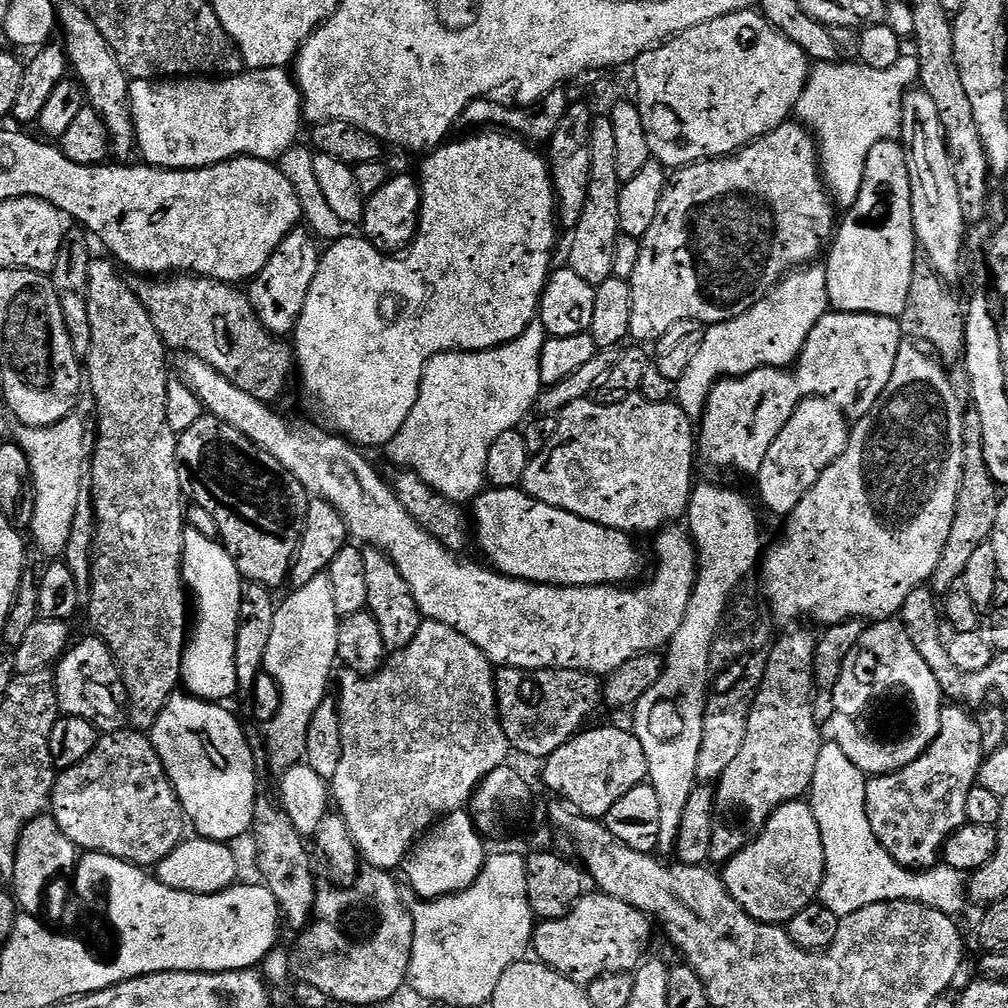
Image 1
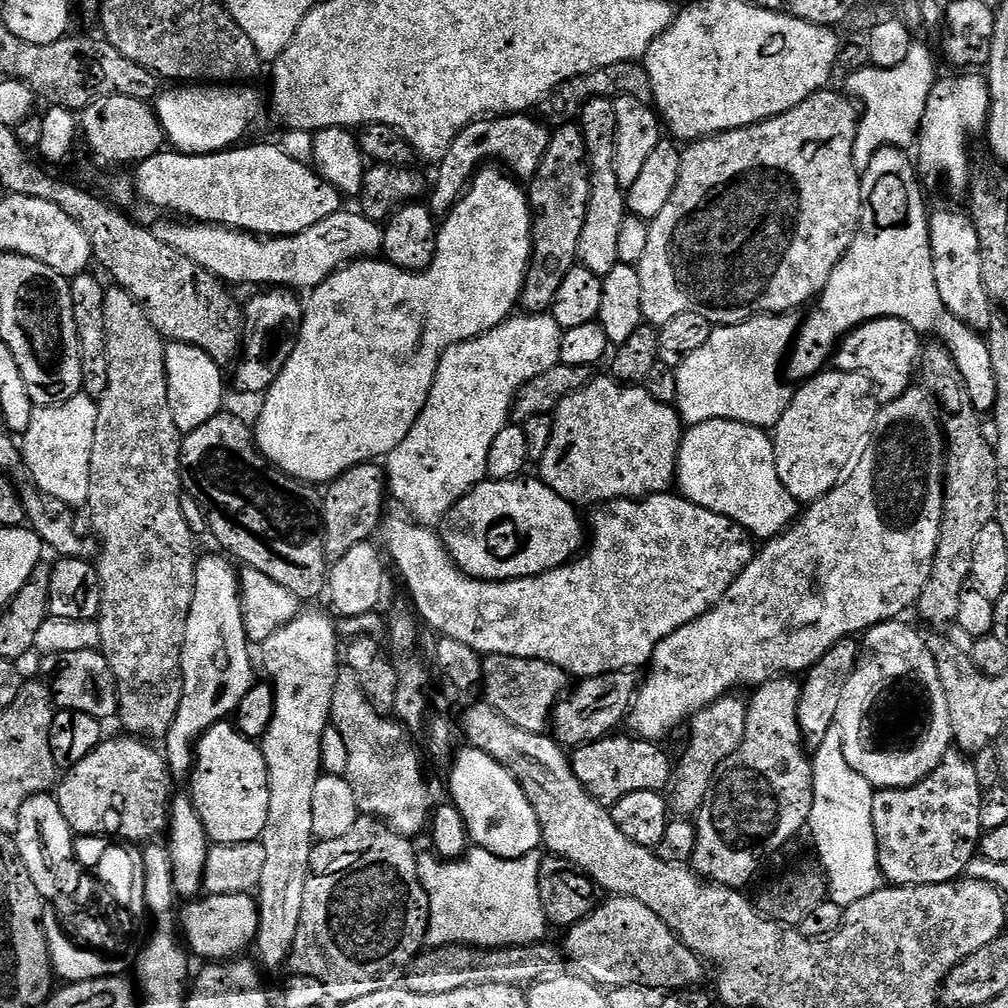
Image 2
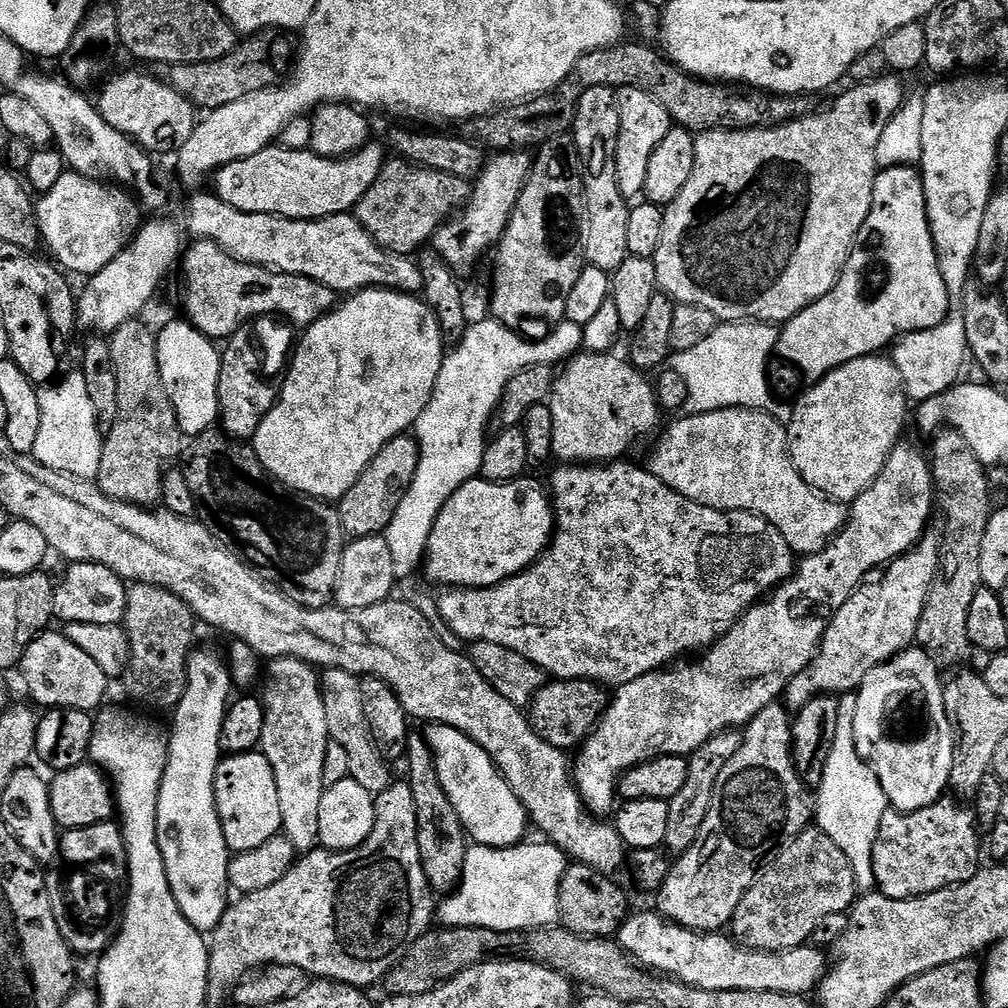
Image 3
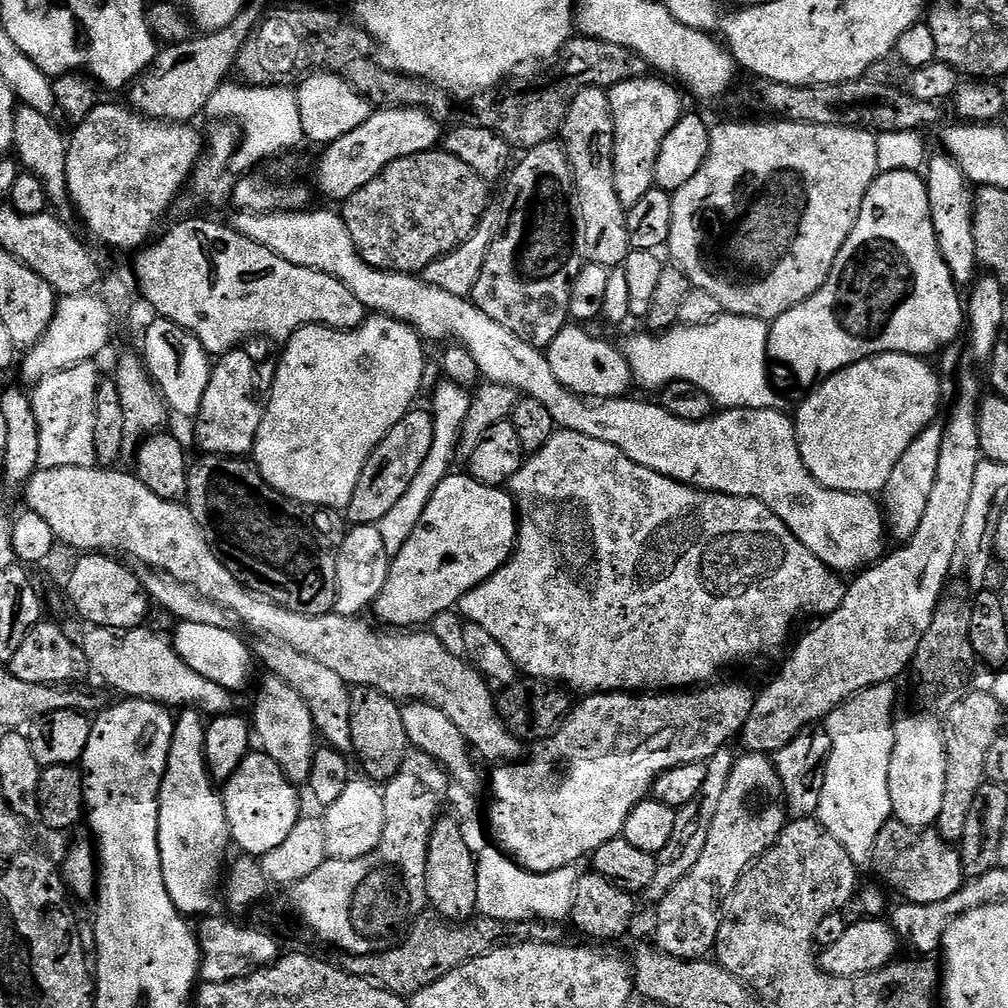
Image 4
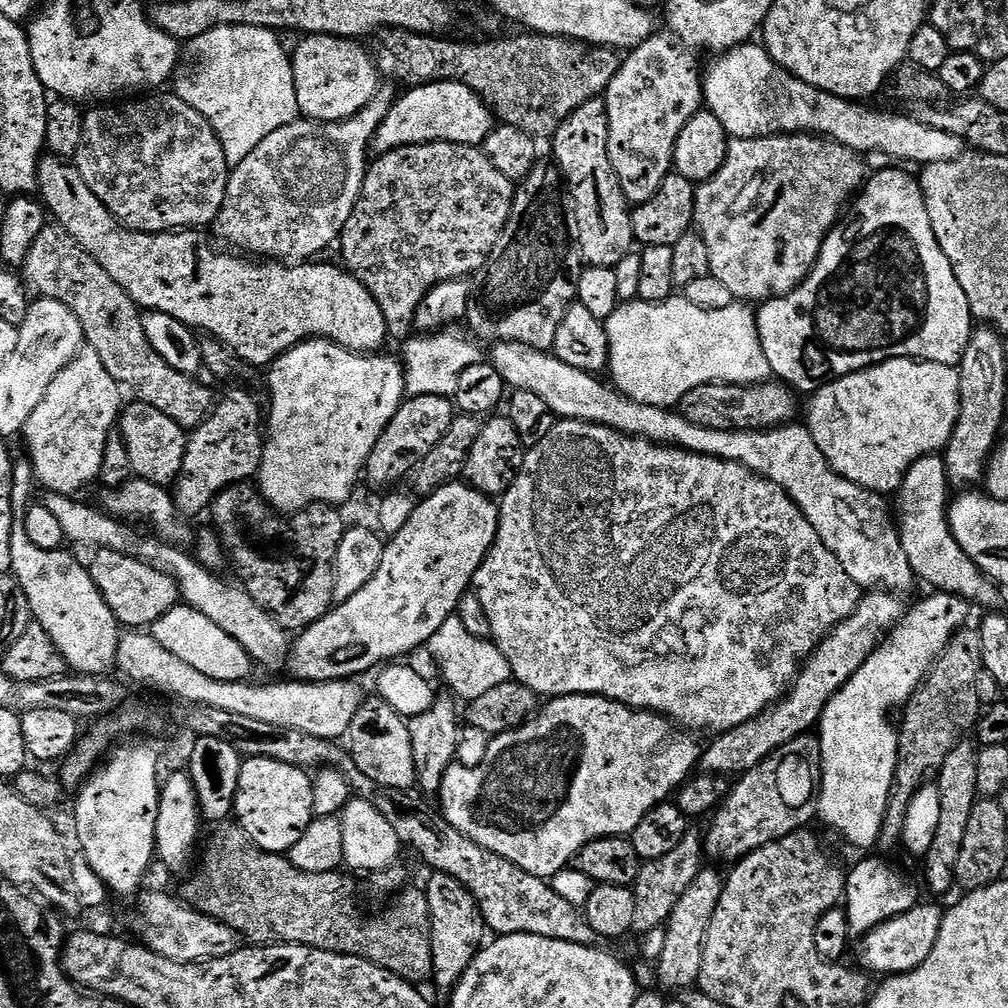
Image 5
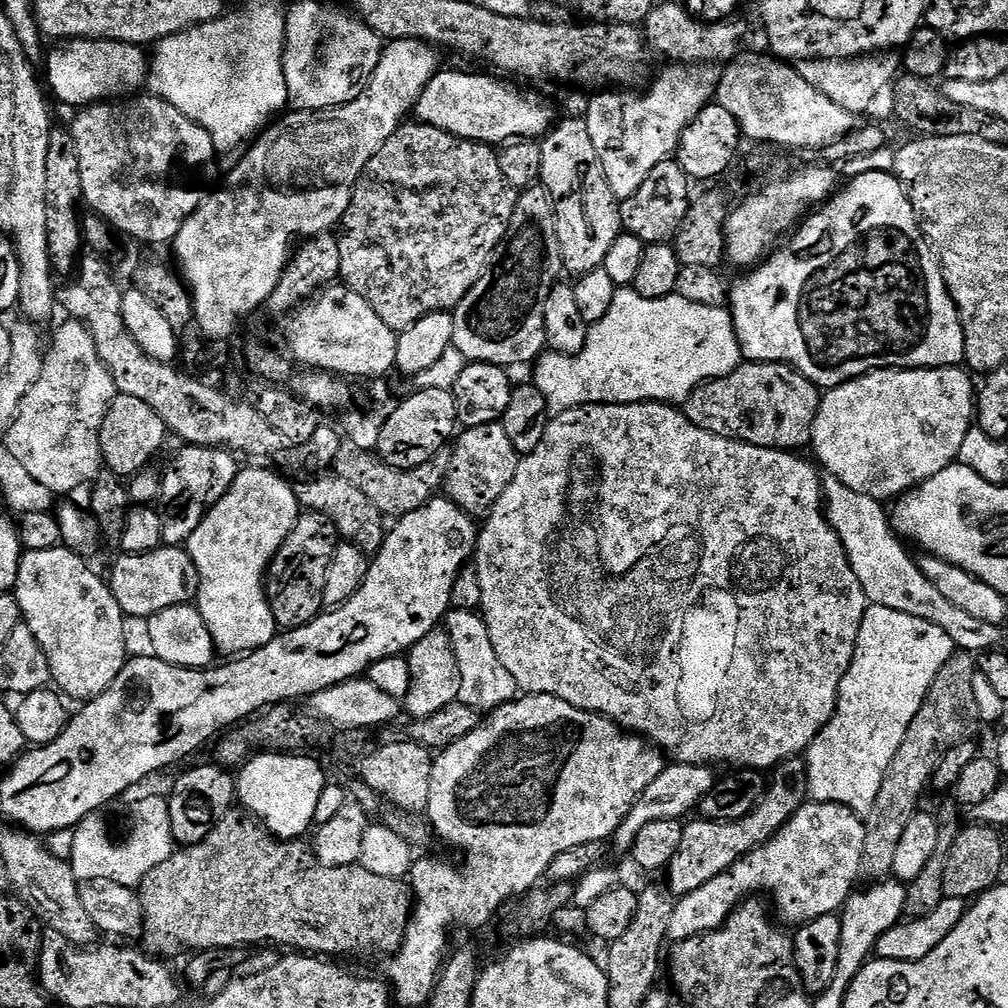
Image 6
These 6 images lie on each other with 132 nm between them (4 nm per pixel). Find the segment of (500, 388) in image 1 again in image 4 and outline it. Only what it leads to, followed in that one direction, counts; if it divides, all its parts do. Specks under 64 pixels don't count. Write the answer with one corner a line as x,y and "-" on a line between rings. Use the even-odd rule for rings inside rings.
440,382
436,384
431,393
432,405
430,411
434,418
436,433
434,434
434,446
430,446
430,454
426,454
426,462
422,462
422,470
414,477
414,482
410,482
410,490
402,494
401,500
390,509
390,514
382,518
379,530
382,534
382,543
386,545
386,554
391,558
406,546
406,538
414,534
414,526
418,526
418,518
422,518
422,510
426,510
426,502
438,490
438,486
453,471
452,459
455,461
458,456
458,445
460,442
460,431
466,422
466,414
472,405
472,396
469,389
460,388
451,382

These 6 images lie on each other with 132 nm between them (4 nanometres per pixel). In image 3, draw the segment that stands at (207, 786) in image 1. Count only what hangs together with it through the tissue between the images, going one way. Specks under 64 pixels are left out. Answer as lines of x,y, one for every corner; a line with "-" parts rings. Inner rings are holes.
237,752
223,757
216,771
216,804
225,841
233,853
254,850
262,842
281,835
282,805
278,802
278,782
264,753

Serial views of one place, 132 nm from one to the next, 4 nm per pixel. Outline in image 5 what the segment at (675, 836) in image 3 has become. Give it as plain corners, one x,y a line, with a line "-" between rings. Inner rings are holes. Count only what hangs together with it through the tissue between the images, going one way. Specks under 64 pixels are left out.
689,830
685,832
682,842
678,842
678,846
670,850
670,854
657,860
646,860
641,863
638,878
630,886
634,894
633,933
650,933
667,921
674,906
678,906
678,898
686,894
688,887
694,883
696,875
702,870
700,860
704,859
704,841
701,833

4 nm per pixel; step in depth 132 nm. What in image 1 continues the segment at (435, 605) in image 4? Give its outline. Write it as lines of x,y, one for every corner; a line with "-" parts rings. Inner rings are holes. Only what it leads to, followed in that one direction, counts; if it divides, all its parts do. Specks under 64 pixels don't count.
489,487
476,497
474,507
475,543
476,540
480,543
485,556
483,559
502,576
527,580
530,584
555,584
557,588
602,588
627,585
635,581
640,572
640,552
629,533
578,518
578,514
558,510
558,506
546,506
546,502
538,502
526,494
523,487

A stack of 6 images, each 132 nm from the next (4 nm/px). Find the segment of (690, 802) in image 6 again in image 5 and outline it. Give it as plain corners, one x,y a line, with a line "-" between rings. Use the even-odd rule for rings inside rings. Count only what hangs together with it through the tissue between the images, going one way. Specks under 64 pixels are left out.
872,590
861,599
860,605
841,624
832,629
804,662
799,675
784,697
767,708
762,715
756,715
750,722
734,730
719,733
706,748
698,761
703,773
712,776
741,776
762,762
775,749
798,736
811,733
820,723
824,708
846,686
846,682
866,662
881,640
905,614
906,605
899,595
883,590

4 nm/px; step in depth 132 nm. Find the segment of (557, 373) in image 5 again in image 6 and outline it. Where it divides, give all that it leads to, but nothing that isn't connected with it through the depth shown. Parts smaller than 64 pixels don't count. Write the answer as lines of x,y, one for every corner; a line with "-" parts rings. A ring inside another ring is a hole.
830,475
823,477
822,499
826,505
828,524
838,534
850,566
854,574
858,574
858,582
862,582
862,590
869,604
886,606
886,610
902,610
902,614
934,622
934,626
946,630
950,642
954,642
962,652
979,654
1003,645
1000,644
1004,640
1003,627
966,614
961,607
946,599
933,582
927,580
914,556
904,549
905,541
892,528
889,513
881,501
858,494
858,490
850,490
850,486

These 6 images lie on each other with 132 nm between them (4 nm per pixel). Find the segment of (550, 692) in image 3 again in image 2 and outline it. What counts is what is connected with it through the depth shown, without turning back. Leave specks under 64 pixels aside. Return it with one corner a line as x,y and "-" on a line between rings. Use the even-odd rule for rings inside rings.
631,671
607,672
601,676
581,679
576,689
573,687
557,702
550,721
551,735
564,746
593,744
605,736
613,735
619,729
616,727
619,724
621,727
632,711
634,693
638,688
638,680
632,676
635,675

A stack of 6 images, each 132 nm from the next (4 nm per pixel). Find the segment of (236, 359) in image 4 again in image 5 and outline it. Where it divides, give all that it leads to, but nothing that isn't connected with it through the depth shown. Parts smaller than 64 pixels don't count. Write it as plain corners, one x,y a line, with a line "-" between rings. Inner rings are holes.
232,388
217,399
214,411
204,417
197,428
187,433
188,445
179,476
174,485
176,511
181,517
200,516
209,511
215,496
229,484
251,481
259,473
264,453
262,408
248,392

